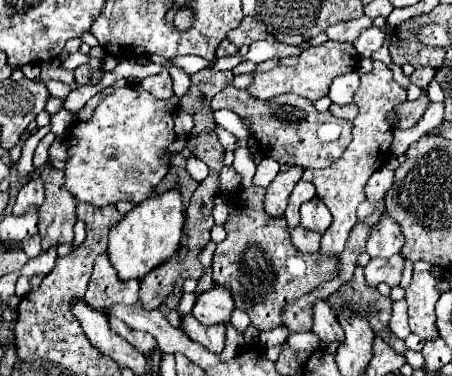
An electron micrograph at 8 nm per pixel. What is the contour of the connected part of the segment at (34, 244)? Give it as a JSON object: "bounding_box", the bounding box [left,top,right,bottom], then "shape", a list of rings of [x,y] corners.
{"bounding_box":[23,235,43,257],"shape":[[[33,235],[33,237],[25,239],[25,247],[23,247],[23,251],[25,251],[29,257],[39,255],[39,253],[43,251],[43,249],[41,249],[41,239],[39,239],[39,235]]]}

